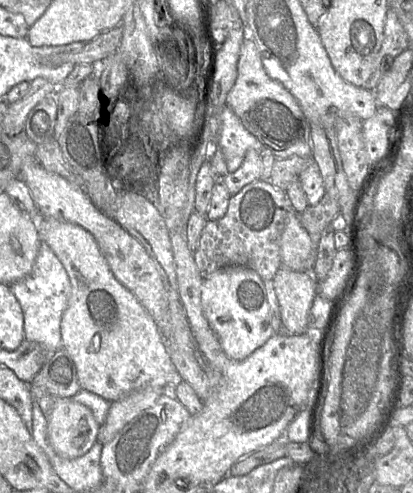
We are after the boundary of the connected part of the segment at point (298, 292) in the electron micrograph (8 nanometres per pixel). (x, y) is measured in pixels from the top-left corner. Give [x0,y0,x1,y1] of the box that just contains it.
[273,266,318,334]

